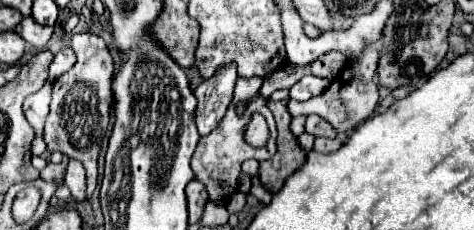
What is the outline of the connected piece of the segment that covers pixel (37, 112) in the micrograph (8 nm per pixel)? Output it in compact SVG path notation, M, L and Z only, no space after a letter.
M47 80L45 86L39 92L31 94L23 104L25 116L27 116L27 120L33 126L37 136L43 136L43 124L45 124L45 118L49 114L49 100L51 100L51 82Z

